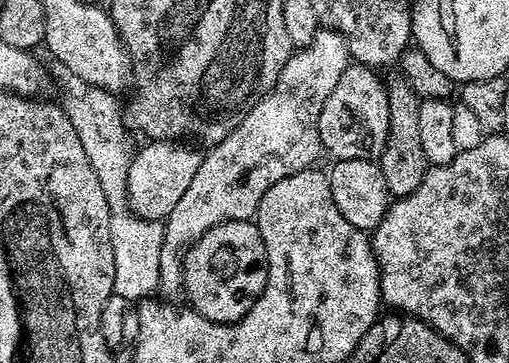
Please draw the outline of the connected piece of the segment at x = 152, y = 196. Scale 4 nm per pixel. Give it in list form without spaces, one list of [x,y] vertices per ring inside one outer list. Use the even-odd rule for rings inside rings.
[[[150,140],[142,149],[133,153],[130,161],[128,182],[124,195],[129,211],[145,220],[165,221],[166,216],[180,202],[184,190],[188,190],[196,170],[200,170],[203,153],[197,147],[172,140]]]

